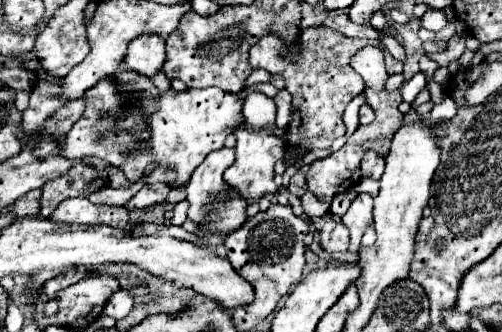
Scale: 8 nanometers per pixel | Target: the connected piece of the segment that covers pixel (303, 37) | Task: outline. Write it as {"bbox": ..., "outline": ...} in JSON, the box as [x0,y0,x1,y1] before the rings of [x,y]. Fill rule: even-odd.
{"bbox":[250,26,402,150],"outline":[[[316,26],[316,28],[300,28],[298,32],[298,58],[294,62],[286,62],[282,54],[286,54],[286,42],[278,38],[278,34],[266,34],[266,38],[258,40],[256,46],[250,50],[250,68],[264,68],[272,76],[284,78],[284,88],[292,94],[292,120],[286,130],[286,146],[298,148],[298,150],[318,150],[318,148],[330,148],[332,142],[340,136],[344,136],[346,128],[342,122],[344,108],[350,100],[354,100],[362,90],[364,82],[360,74],[350,68],[350,58],[362,50],[364,46],[378,46],[384,52],[386,58],[386,72],[388,74],[400,74],[402,62],[392,58],[392,54],[386,50],[386,46],[380,40],[356,40],[346,38],[330,28]]]}

